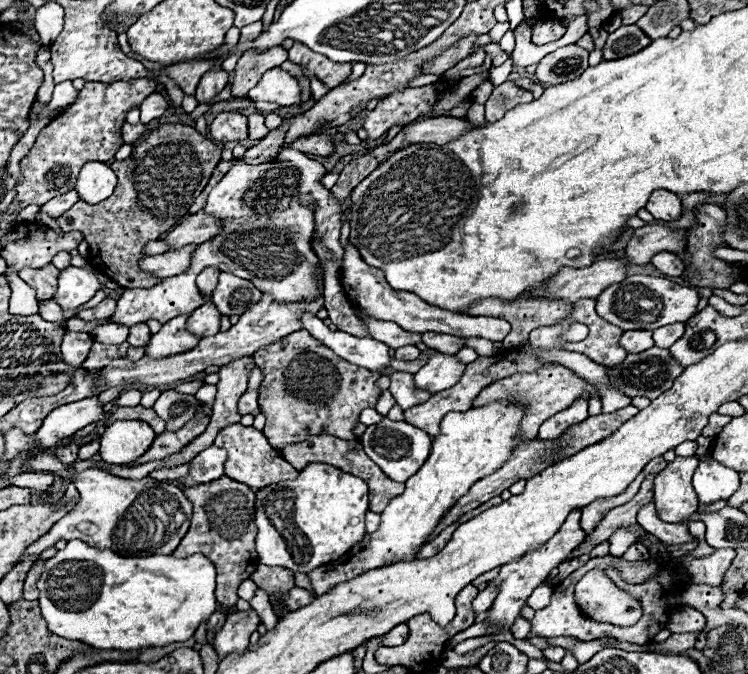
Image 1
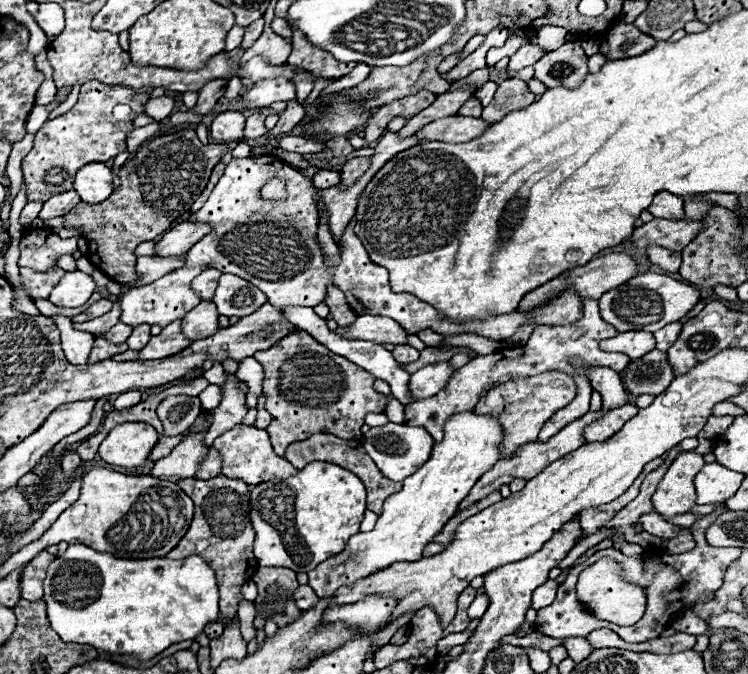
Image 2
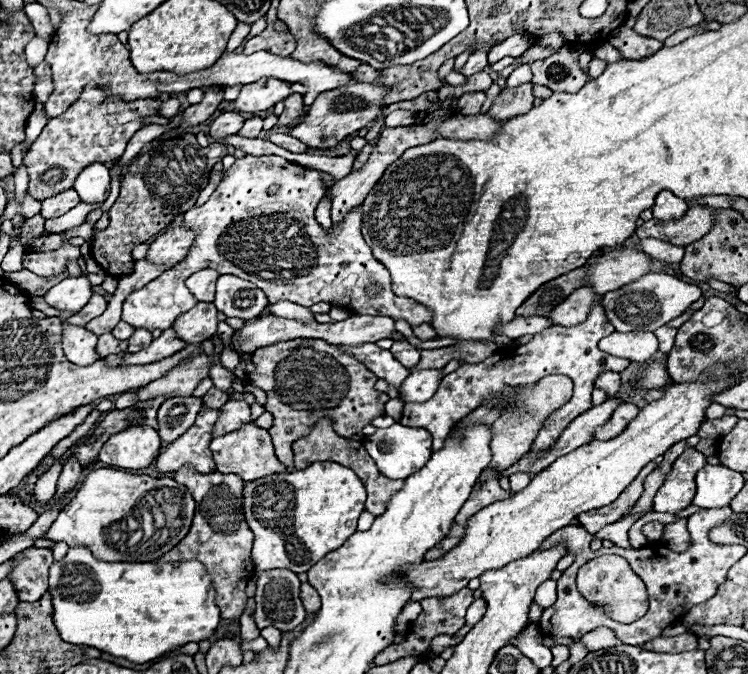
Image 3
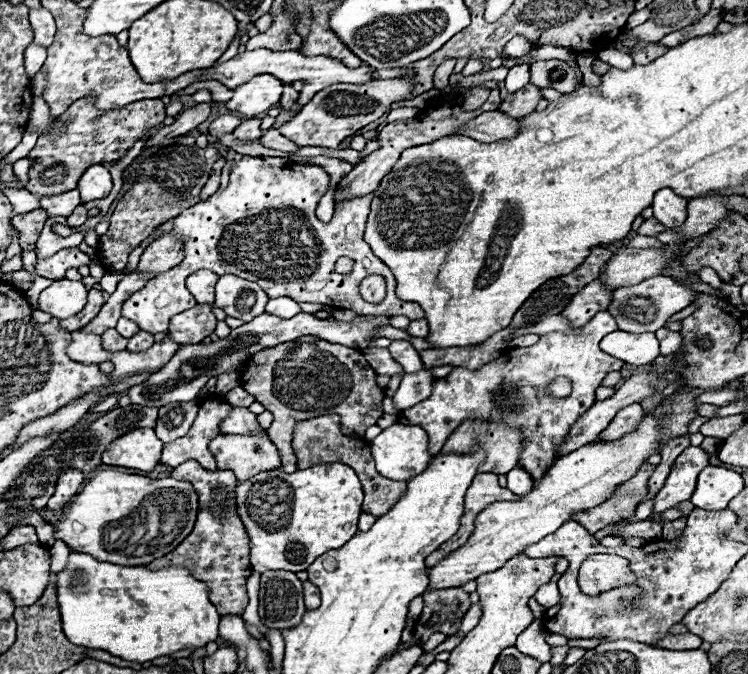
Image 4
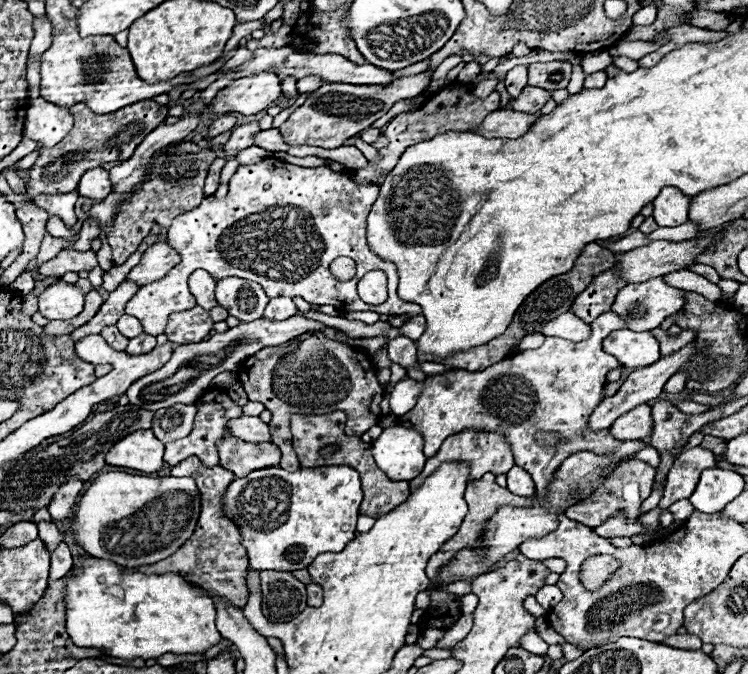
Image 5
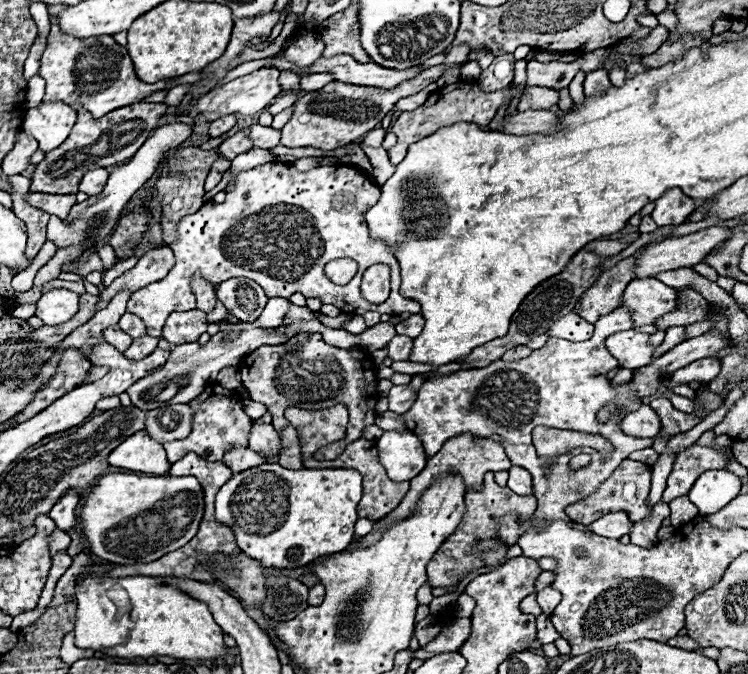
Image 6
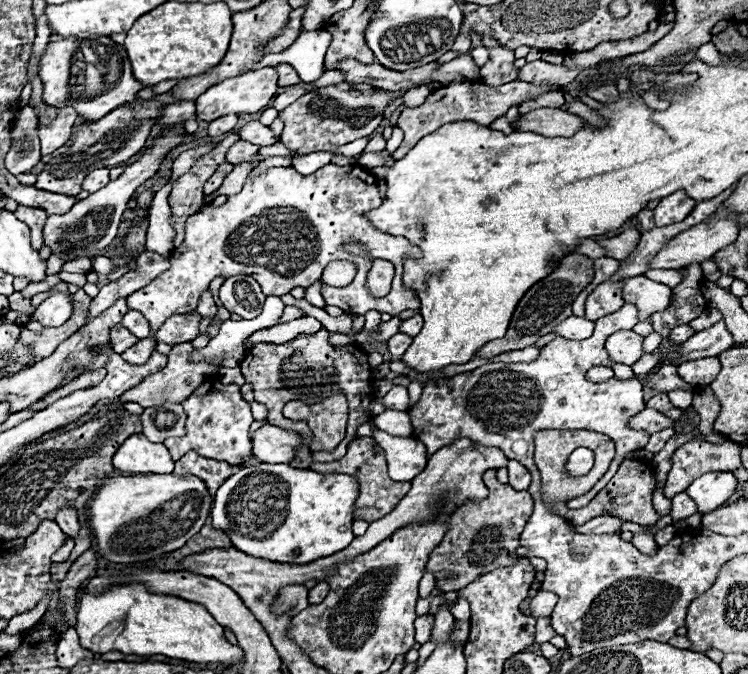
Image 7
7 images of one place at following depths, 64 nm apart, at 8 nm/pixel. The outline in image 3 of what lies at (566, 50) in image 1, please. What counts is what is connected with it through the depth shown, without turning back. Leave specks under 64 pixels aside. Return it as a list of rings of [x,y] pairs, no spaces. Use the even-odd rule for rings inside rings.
[[[564,44],[558,52],[532,62],[534,84],[544,84],[547,88],[556,92],[578,92],[586,82],[586,72],[578,66],[578,56],[584,52],[584,46],[580,44]],[[558,75],[558,80],[551,80]],[[558,83],[558,84],[557,84]]]

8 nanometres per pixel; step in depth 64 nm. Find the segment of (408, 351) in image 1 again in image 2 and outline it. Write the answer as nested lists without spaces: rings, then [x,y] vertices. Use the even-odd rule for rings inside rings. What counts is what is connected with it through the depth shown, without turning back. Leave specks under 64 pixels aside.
[[[404,344],[404,346],[396,346],[396,348],[392,350],[392,354],[394,354],[394,358],[396,358],[400,364],[414,362],[414,360],[418,360],[418,356],[420,356],[420,352],[418,352],[416,348],[408,346],[408,344]]]

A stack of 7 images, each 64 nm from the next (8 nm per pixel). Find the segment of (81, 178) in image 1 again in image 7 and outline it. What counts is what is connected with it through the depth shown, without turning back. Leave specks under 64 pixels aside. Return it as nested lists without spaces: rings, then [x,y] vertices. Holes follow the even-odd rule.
[[[100,168],[100,170],[90,172],[90,174],[84,178],[84,182],[82,182],[82,190],[86,190],[86,192],[92,194],[92,192],[98,192],[100,188],[104,188],[108,182],[110,182],[108,168]]]

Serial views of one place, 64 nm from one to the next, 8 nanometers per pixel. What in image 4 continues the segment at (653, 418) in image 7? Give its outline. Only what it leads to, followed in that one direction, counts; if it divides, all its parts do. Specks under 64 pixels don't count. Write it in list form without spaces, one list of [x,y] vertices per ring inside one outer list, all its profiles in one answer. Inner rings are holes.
[[[630,404],[628,408],[622,408],[614,420],[608,424],[608,428],[604,432],[600,432],[600,440],[618,440],[624,434],[632,432],[638,422],[644,418],[644,410],[640,404]]]

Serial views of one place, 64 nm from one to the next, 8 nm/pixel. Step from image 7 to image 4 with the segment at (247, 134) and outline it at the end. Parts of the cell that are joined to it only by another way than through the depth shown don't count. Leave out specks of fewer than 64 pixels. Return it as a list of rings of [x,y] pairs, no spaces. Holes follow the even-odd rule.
[[[276,128],[266,130],[266,134],[260,138],[260,142],[268,148],[276,148],[276,150],[282,150],[282,152],[296,152],[300,148],[298,144],[292,144],[292,140],[282,136]]]

